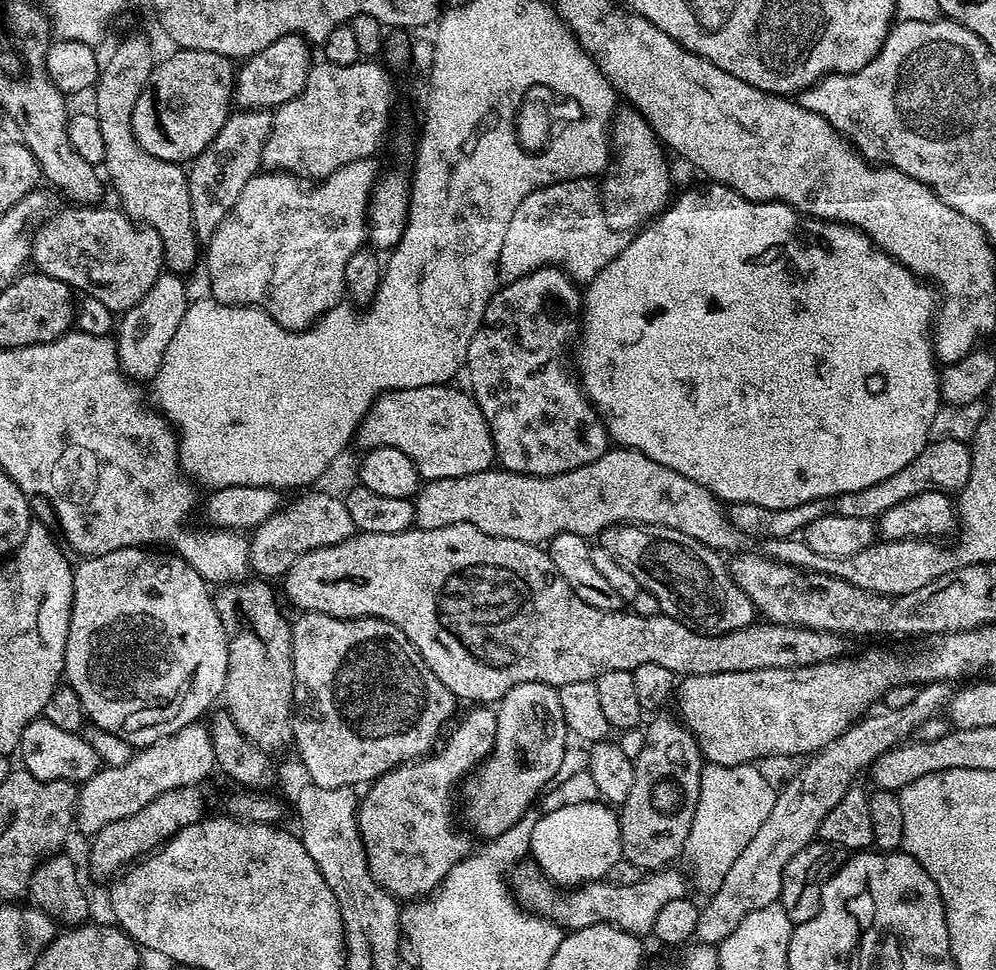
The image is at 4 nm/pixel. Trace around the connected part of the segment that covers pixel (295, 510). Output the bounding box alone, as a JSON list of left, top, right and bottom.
[248,490,358,578]

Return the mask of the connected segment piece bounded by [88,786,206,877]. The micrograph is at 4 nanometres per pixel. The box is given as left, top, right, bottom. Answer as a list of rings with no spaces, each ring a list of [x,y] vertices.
[[[196,786],[166,790],[166,794],[158,794],[154,802],[142,806],[138,814],[130,818],[118,818],[118,822],[110,822],[110,826],[102,826],[102,830],[98,830],[90,840],[92,849],[88,852],[88,864],[93,874],[115,877],[149,852],[156,851],[180,829],[205,819],[204,796],[200,791]]]

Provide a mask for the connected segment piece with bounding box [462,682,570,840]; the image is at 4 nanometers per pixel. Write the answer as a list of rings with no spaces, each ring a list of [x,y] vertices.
[[[522,682],[522,686],[514,686],[498,701],[495,713],[497,736],[492,753],[462,784],[462,800],[464,796],[471,831],[486,840],[502,835],[533,807],[538,794],[552,782],[564,749],[570,744],[570,733],[562,718],[562,702],[558,702],[558,691],[551,684]]]

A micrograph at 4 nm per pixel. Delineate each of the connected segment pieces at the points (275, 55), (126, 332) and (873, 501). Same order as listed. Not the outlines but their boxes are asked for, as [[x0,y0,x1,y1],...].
[[233,35,312,109],[114,270,190,382],[730,438,971,540]]

